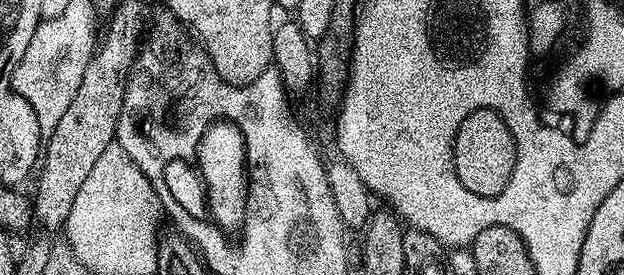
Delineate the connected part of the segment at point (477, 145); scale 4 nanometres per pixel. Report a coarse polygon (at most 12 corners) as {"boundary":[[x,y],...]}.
{"boundary":[[496,111],[464,116],[454,171],[468,192],[508,184],[516,144]]}

